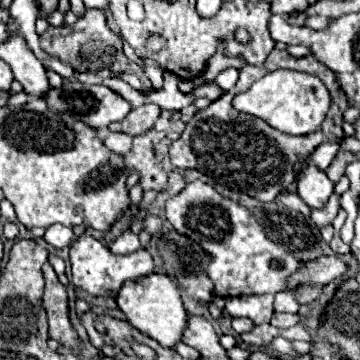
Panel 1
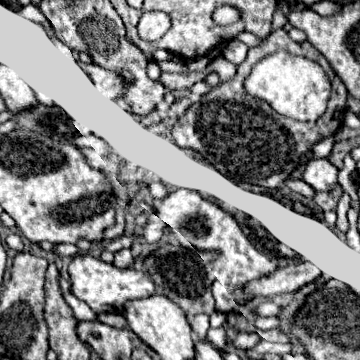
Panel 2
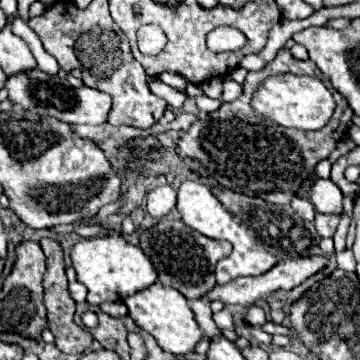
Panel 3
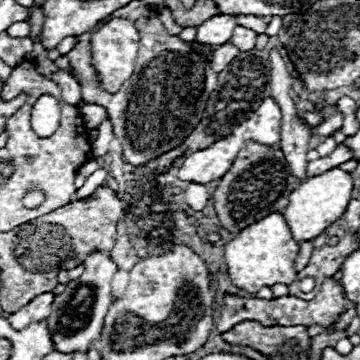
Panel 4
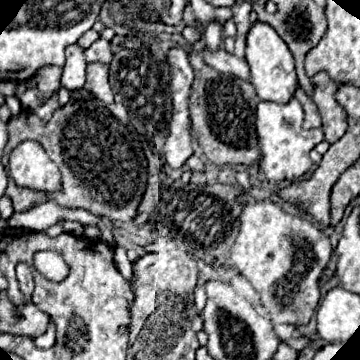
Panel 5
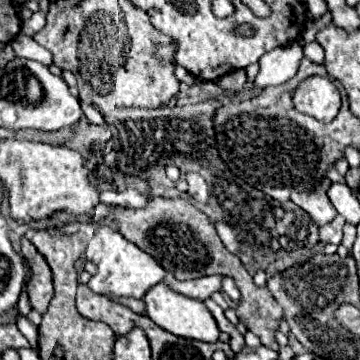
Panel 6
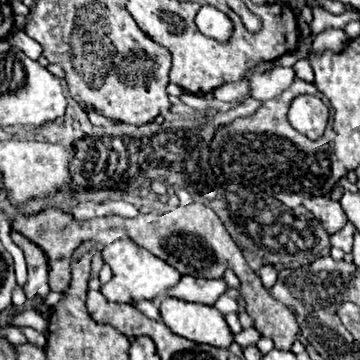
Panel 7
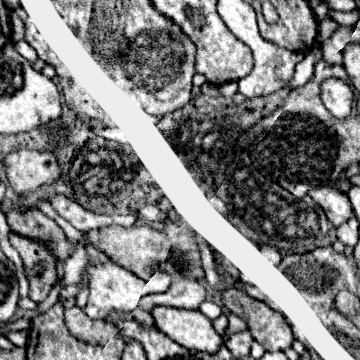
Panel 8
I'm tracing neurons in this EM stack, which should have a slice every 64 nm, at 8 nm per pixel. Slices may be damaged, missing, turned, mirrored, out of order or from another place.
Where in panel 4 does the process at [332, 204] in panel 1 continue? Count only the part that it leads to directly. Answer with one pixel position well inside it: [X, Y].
[243, 38]

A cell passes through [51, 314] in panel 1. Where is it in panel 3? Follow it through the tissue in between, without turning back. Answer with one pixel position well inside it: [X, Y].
[71, 339]

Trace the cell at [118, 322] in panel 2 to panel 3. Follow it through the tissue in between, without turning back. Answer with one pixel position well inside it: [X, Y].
[115, 309]

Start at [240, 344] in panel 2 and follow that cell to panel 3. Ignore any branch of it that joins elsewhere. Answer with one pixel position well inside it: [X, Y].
[255, 317]

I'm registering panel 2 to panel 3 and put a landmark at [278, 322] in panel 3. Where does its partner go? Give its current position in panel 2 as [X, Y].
[265, 327]

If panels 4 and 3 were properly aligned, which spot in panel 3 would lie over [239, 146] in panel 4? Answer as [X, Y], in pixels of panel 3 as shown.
[219, 236]

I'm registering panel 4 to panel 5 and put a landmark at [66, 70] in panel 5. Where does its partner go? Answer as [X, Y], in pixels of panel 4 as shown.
[218, 19]

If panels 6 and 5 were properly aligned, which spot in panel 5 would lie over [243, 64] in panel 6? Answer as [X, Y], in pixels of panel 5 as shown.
[68, 235]

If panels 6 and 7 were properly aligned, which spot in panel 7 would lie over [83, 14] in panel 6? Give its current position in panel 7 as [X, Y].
[73, 9]

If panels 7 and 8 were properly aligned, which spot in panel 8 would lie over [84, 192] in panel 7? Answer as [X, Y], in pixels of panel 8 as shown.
[81, 202]

